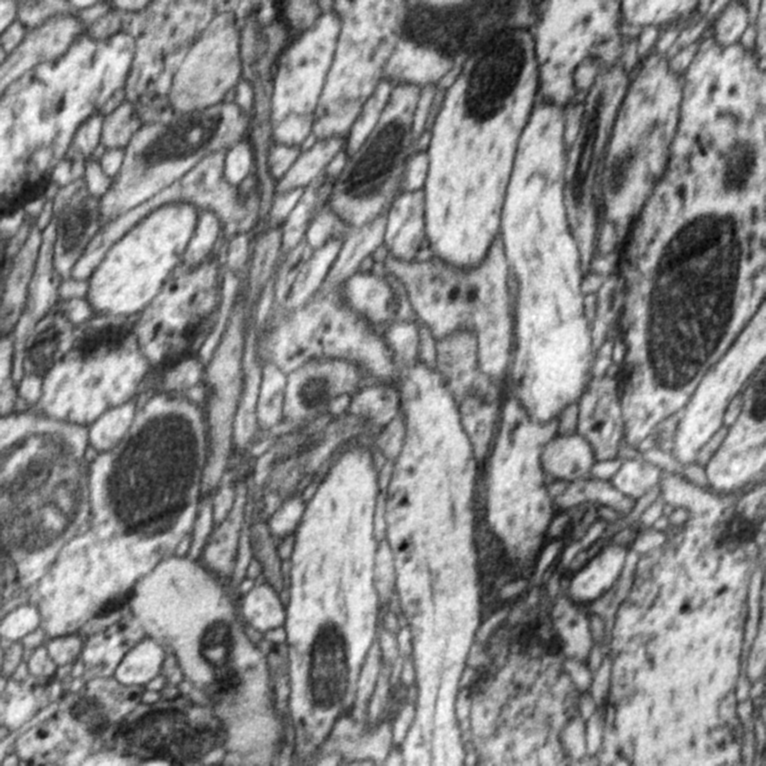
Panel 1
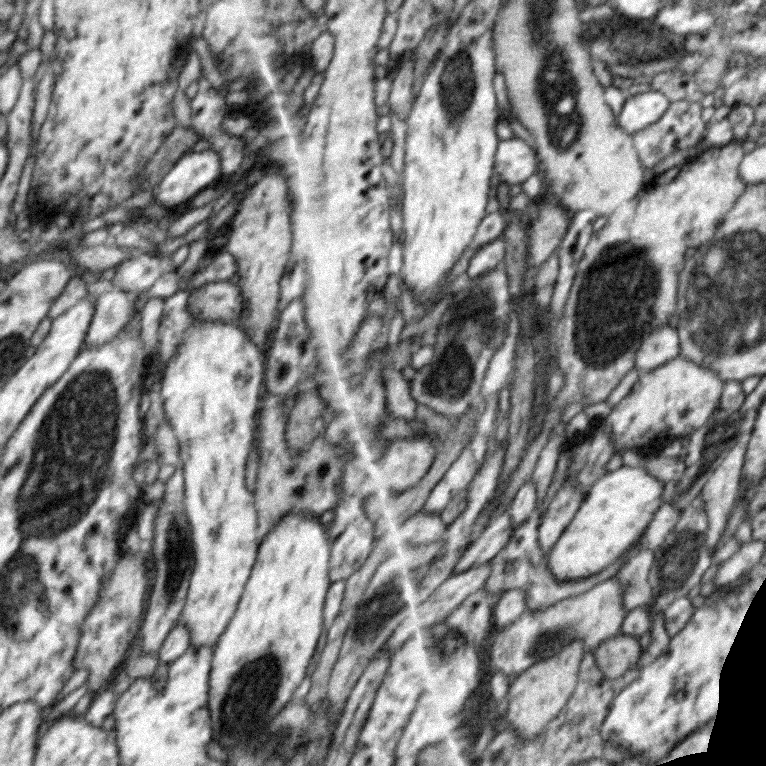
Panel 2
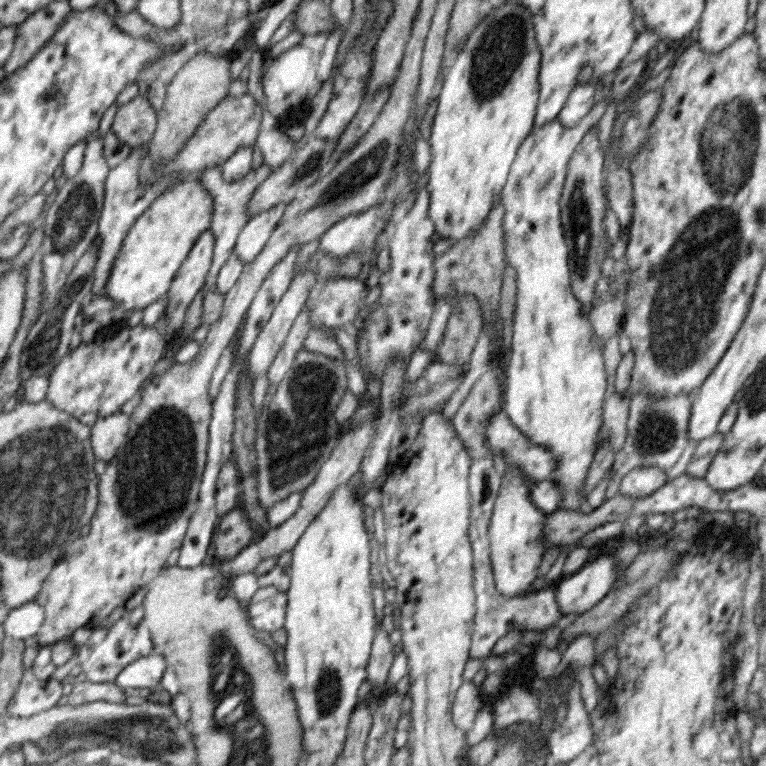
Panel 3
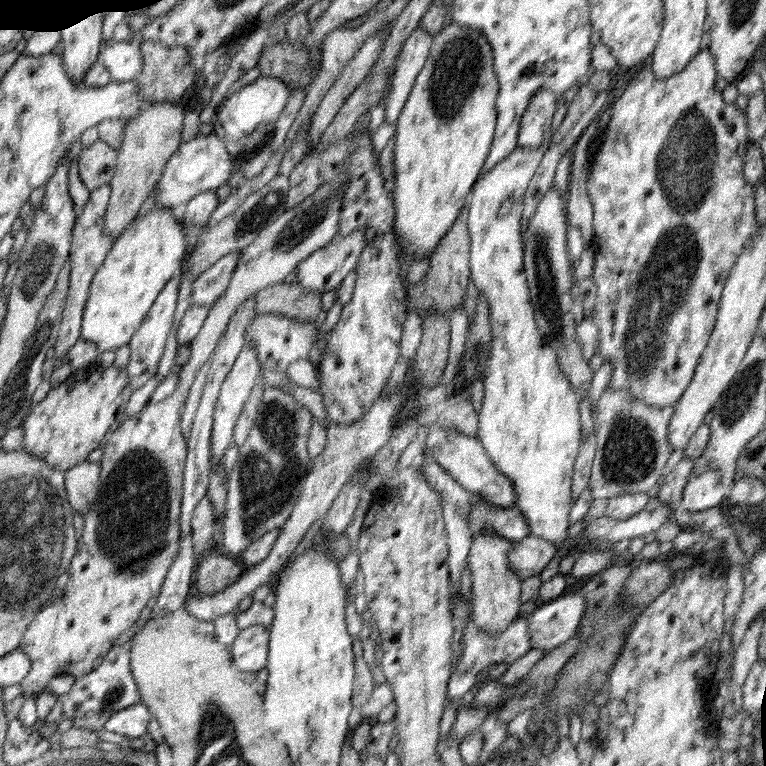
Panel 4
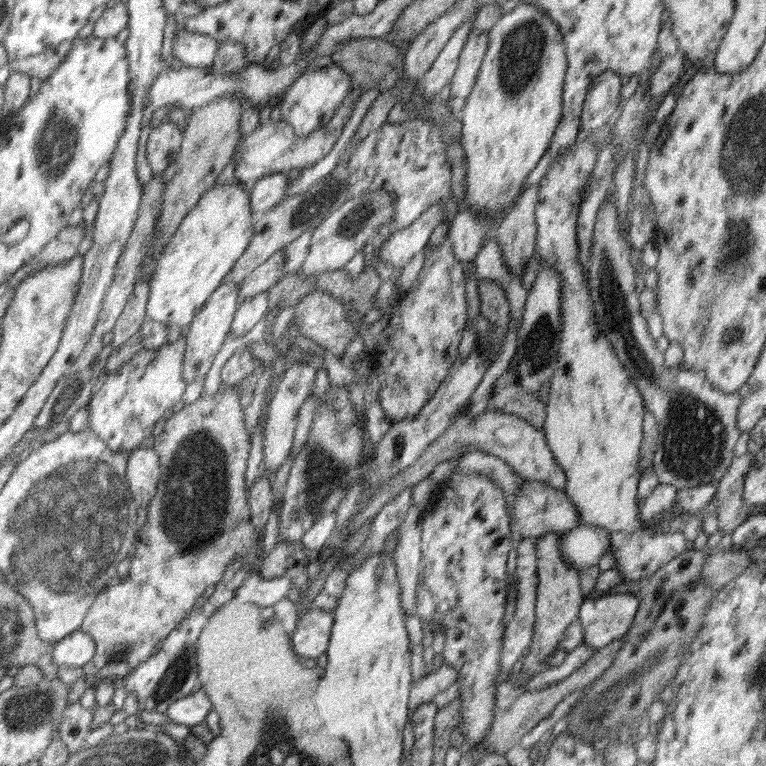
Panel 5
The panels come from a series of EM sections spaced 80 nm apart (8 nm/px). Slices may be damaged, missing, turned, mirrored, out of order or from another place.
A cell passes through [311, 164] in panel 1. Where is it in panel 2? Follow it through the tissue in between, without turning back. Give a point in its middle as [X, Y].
[437, 606]

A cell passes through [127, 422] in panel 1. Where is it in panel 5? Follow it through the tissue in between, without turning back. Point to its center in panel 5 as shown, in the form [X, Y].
[144, 473]

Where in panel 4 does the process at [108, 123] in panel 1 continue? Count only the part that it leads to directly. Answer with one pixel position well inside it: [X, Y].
[97, 164]

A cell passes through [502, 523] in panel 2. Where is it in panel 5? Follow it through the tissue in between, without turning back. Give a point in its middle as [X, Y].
[261, 279]

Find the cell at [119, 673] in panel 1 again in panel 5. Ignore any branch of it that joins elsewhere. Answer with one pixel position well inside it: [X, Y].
[190, 712]

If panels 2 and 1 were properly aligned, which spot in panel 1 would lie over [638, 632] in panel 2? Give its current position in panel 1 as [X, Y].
[109, 147]

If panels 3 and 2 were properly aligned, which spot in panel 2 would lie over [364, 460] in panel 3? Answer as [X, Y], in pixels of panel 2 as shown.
[406, 302]

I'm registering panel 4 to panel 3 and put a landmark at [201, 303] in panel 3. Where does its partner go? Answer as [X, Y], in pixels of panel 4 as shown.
[169, 345]

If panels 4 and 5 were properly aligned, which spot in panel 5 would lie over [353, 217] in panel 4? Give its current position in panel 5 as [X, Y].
[417, 204]

